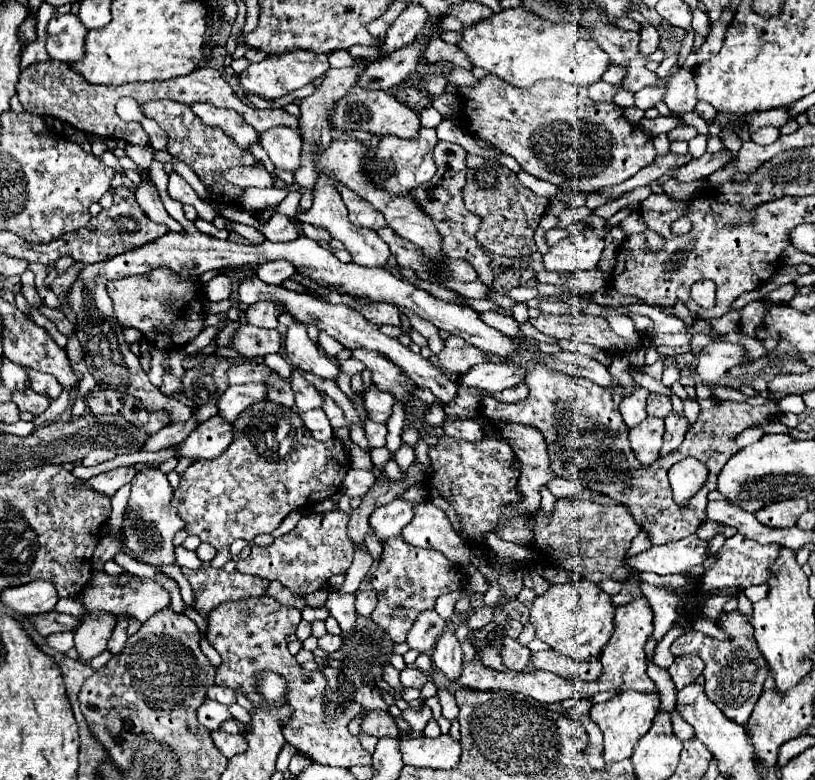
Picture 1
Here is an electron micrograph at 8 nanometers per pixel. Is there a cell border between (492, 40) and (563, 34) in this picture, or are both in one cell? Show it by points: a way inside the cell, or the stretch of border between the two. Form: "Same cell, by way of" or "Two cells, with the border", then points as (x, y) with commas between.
Same cell, by way of (494, 48)

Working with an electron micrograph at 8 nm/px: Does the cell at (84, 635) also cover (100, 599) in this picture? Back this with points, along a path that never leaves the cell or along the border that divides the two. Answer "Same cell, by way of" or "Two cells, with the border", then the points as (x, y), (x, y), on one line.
Two cells, with the border (89, 615), (96, 613), (104, 613), (108, 614), (109, 617), (115, 618), (117, 621)

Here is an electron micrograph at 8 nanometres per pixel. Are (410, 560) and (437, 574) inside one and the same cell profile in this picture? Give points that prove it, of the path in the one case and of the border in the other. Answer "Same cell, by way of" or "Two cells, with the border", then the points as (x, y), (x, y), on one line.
Same cell, by way of (419, 575)

